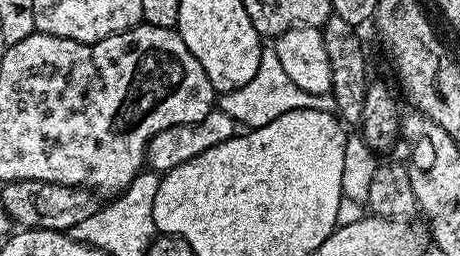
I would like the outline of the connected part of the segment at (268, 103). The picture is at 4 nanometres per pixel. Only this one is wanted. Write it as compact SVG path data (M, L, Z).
M266 47L262 50L260 67L256 67L256 75L252 75L249 83L244 87L236 87L236 91L228 91L221 94L216 101L217 108L223 109L239 126L247 130L259 129L272 119L280 119L280 115L288 115L288 111L300 111L301 109L320 109L324 105L323 94L300 91L292 79L284 72L284 66L274 54L273 48Z

